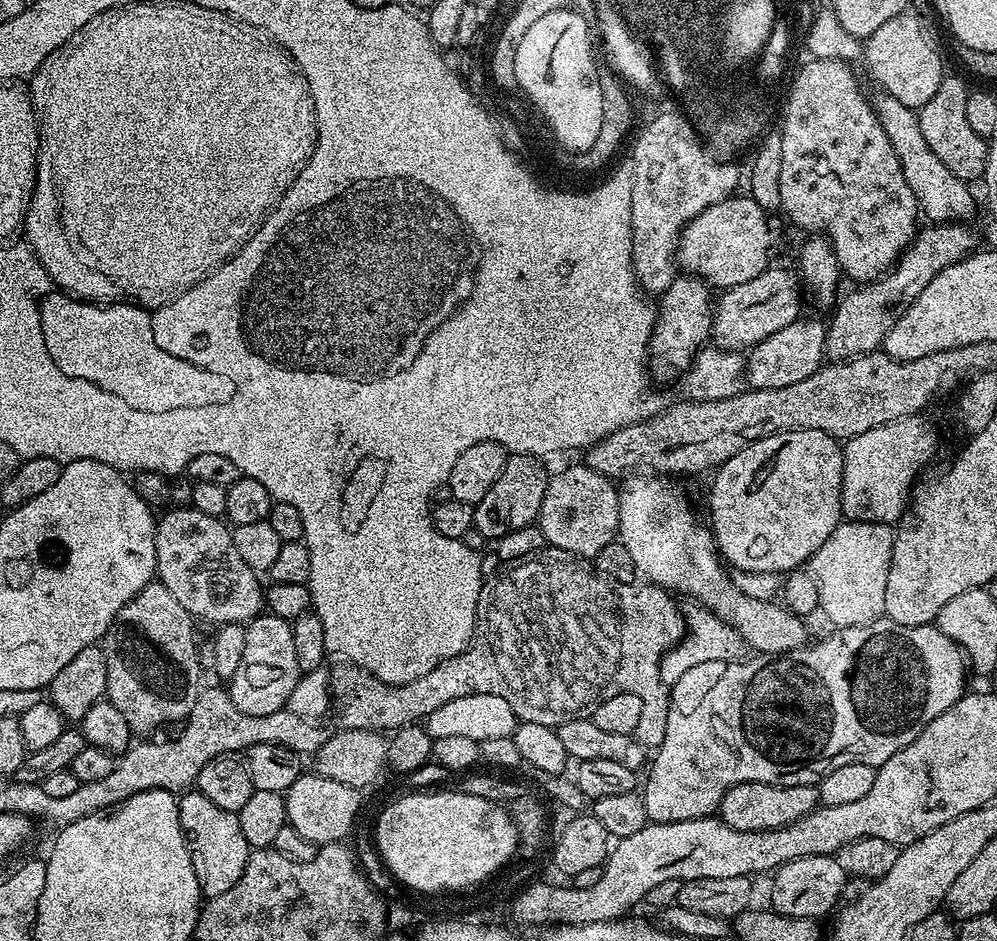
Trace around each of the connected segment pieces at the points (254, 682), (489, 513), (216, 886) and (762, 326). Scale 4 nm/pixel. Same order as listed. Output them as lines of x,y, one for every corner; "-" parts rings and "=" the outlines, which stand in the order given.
261,614
250,621
244,633
246,646
242,650
242,662
238,662
238,670
230,681
234,706
238,706
242,714
251,716
279,712
287,705
290,694
302,675
298,657
294,654
292,625
277,616
=
509,455
502,474
498,474
498,482
494,482
486,498
474,506
474,526
488,541
495,542
506,534
514,534
514,530
533,527
539,521
542,498
546,498
550,479
550,471
544,464
547,463
538,456
=
188,790
179,797
180,825
184,831
184,840
188,844
188,853
194,866
194,874
198,878
200,895
211,898
218,894
226,894
238,878
242,878
242,870
246,870
250,851
245,836
242,834
239,815
230,810
222,810
222,806
214,806
206,794
=
769,266
762,274
758,274
758,278
750,278
750,282
723,289
719,293
720,301
719,298
715,301
712,310
711,343
729,352
750,350
758,342
770,338
770,334
778,334
778,330
801,319
801,281
797,273
792,272

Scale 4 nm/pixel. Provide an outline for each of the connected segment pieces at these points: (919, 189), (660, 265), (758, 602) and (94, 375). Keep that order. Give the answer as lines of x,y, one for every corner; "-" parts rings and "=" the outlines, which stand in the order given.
880,90
877,96
871,97
872,107
876,109
876,117
882,122
882,130
886,130
886,138
890,138
890,146
894,146
894,154
898,154
898,162
902,166
902,178
906,178
906,186
910,186
916,199
916,207
934,224
951,224
953,222
971,221
976,212
976,196
971,192
969,181
958,178
946,165
938,159
938,154
926,146
926,138
922,134
920,117
917,109
902,106
898,98
=
685,113
665,115
656,120
645,132
643,140
634,140
632,147
632,168
630,167
630,195
628,198
628,214
632,229
632,269
636,275
636,283
648,294
661,294
670,286
678,275
678,261
675,257
676,242
680,239
680,231
702,214
710,206
727,200
741,187
742,172
737,168
716,168
716,164
708,164
708,156
704,153
700,138
693,121
=
633,474
619,485
618,542
634,558
637,573
647,583
658,584
676,594
681,592
699,607
713,612
740,635
747,647
749,644
753,648
753,653
773,657
805,647
810,640
804,625
807,623
783,603
748,596
735,579
728,577
729,569
716,546
711,527
696,521
696,512
688,505
687,498
676,492
668,480
671,479
656,474
=
54,290
40,301
39,324
42,326
42,336
43,342
46,344
46,350
49,351
50,358
53,359
54,364
60,373
64,373
67,377
72,378
86,378
88,381
94,382
95,385
102,387
102,390
107,390
110,394
118,395
118,398
122,398
128,406
132,406
136,410
159,414
169,410
182,409
183,407
211,406
211,404
221,404
226,402
231,396
233,396
236,390
234,382
231,381
230,378
225,380
224,377
206,371
204,368
200,368
197,364
191,363
188,361
187,357
168,354
166,353
166,350
162,350
161,347
158,347
157,343
154,342
152,315
145,307
142,307
141,305
137,305
132,302
112,302
109,304
99,304
73,297
69,293

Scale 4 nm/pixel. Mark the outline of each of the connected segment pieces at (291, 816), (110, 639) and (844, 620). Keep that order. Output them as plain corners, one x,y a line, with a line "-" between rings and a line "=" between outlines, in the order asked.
301,774
294,782
294,786
288,788
284,798
288,823
311,844
317,846
335,844
343,841
345,839
343,836
351,830
352,823
355,822
356,815
360,812
360,796
362,796
361,789
351,788
342,782
334,782
334,778
322,778
315,774
309,774
309,776
308,774
=
159,582
148,584
114,618
102,637
106,658
106,699
126,718
133,734
156,732
167,724
179,725
187,721
190,710
202,687
200,681
200,660
196,657
196,628
194,617
181,606
178,598
=
852,522
836,528
812,556
810,572
816,577
820,591
819,611
825,612
829,622
836,624
832,626
849,628
884,616
893,535
893,529
882,524

